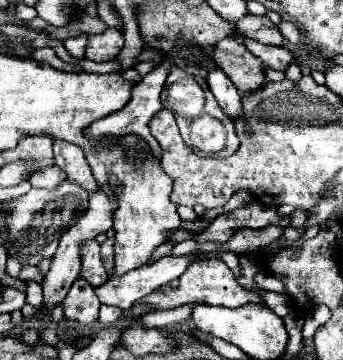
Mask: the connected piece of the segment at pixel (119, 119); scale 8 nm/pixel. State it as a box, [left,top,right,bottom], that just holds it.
[88,61,172,159]

